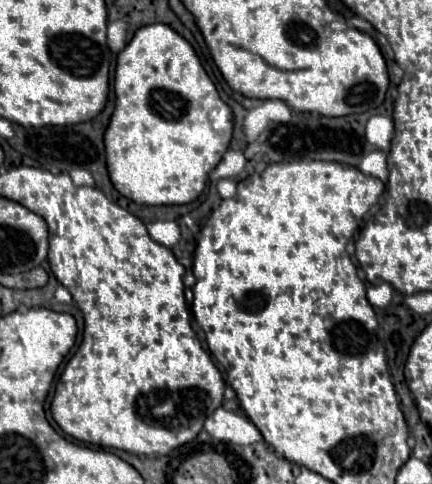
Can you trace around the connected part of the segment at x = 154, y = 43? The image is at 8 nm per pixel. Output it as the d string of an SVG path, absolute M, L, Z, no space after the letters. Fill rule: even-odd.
M150 24L136 30L116 60L116 104L104 132L106 166L114 188L136 204L188 204L200 196L210 170L222 160L232 136L232 112L220 100L216 86L202 68L192 46L166 24Z

